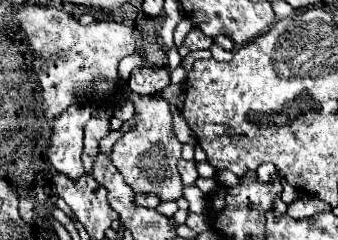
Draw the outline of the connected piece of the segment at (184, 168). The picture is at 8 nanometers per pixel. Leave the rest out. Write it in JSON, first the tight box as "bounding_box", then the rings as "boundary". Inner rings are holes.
{"bounding_box":[179,161,197,185],"boundary":[[[179,161],[179,173],[181,173],[183,183],[187,183],[187,185],[195,183],[195,179],[197,179],[195,161]]]}

